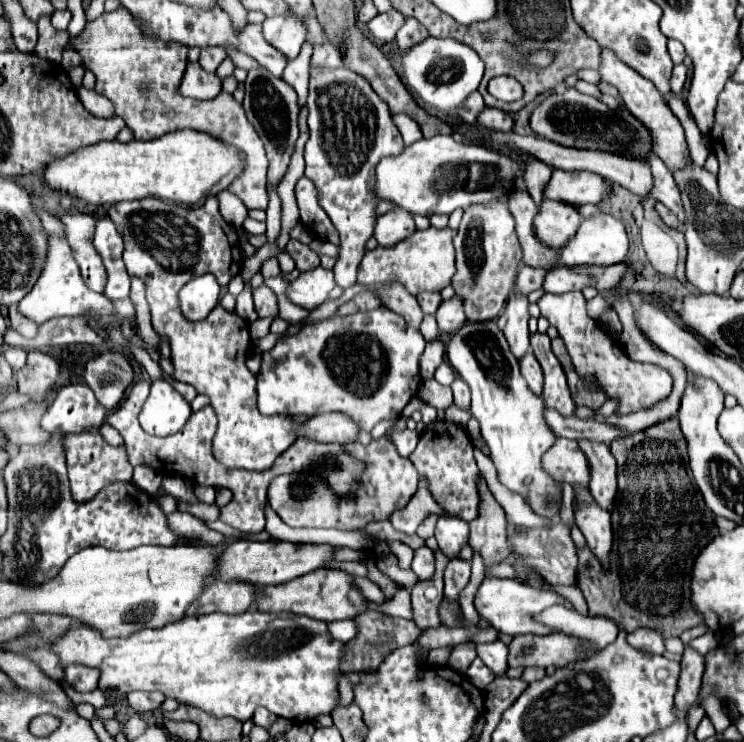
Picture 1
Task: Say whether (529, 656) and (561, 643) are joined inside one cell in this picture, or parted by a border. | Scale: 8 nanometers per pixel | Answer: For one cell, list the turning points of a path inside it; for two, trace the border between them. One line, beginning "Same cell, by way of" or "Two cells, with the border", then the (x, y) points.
Same cell, by way of (547, 658)

